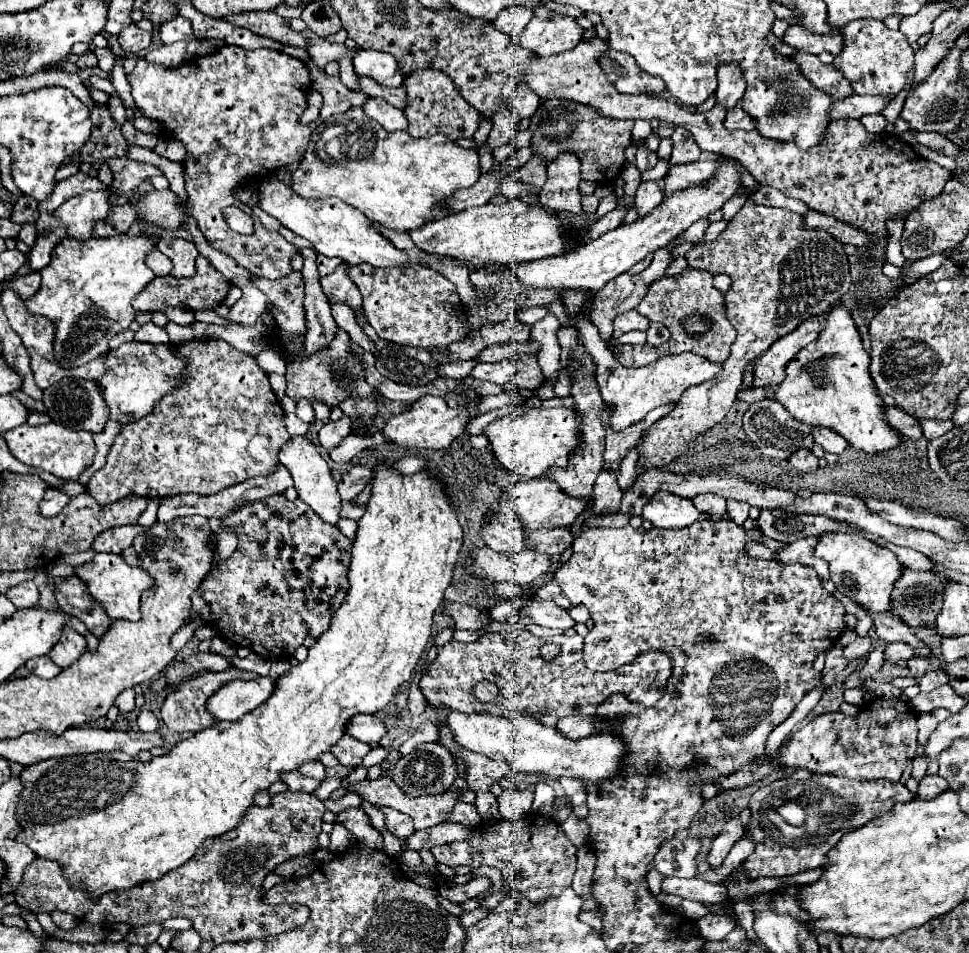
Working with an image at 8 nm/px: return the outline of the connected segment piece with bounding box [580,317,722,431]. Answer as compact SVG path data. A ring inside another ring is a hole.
M584 317L584 327L580 327L580 339L584 339L584 347L588 347L588 353L592 359L596 359L596 381L600 385L600 393L606 405L614 407L610 413L610 427L612 431L624 431L626 427L638 423L646 417L648 411L660 407L660 405L676 405L682 397L682 393L698 383L704 383L712 379L720 371L720 363L708 363L708 359L700 359L698 355L670 355L664 359L658 359L656 363L640 369L626 369L622 367L612 351L606 347L606 343L600 339L596 327Z

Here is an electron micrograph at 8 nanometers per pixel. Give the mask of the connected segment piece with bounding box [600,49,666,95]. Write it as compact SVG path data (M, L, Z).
M608 51L600 59L608 79L618 87L620 93L628 95L640 95L640 93L662 93L666 91L666 85L660 77L644 73L638 63L620 51Z

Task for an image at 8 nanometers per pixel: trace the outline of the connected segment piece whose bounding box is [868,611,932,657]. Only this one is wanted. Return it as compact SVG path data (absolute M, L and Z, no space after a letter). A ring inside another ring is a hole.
M868 611L870 617L872 617L872 623L874 623L874 629L876 629L876 635L886 641L886 643L894 643L894 641L904 641L904 643L910 643L914 649L916 649L916 655L922 655L922 657L930 657L930 649L926 647L924 641L920 641L910 627L906 627L898 615L894 611L886 611L886 613L874 613L874 611Z

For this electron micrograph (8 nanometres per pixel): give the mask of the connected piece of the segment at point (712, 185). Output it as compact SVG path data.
M724 159L724 167L716 171L708 181L690 185L688 189L672 193L668 199L664 199L656 209L652 209L648 215L634 223L622 223L618 229L604 233L596 241L582 243L572 253L562 253L552 259L540 259L536 263L524 263L524 267L516 267L518 277L524 285L530 287L546 287L556 291L566 289L590 289L598 291L614 277L626 273L630 267L640 263L646 255L654 253L660 247L666 247L672 239L682 235L692 223L700 219L708 219L710 213L716 213L722 209L726 201L734 197L742 183L742 171L738 169L738 163L730 163L732 159Z

